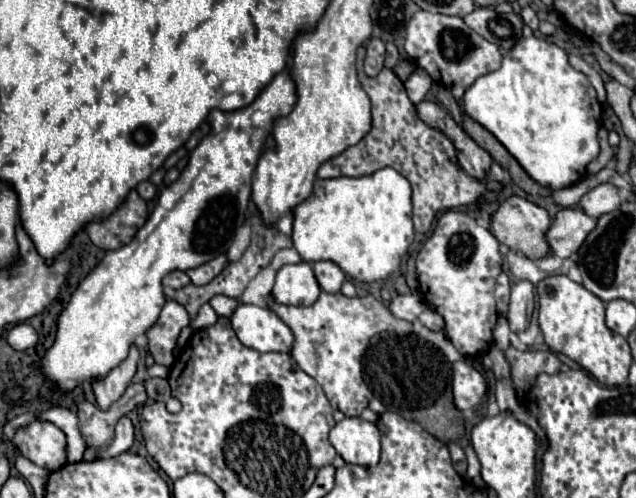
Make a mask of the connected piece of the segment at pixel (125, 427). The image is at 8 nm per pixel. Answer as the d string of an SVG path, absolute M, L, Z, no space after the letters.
M122 416L116 424L116 436L112 440L110 446L106 446L104 450L92 450L92 448L86 448L84 452L84 460L94 460L94 458L112 458L112 456L118 456L122 452L128 452L132 448L132 442L134 442L134 428L132 428L132 422L128 416Z

